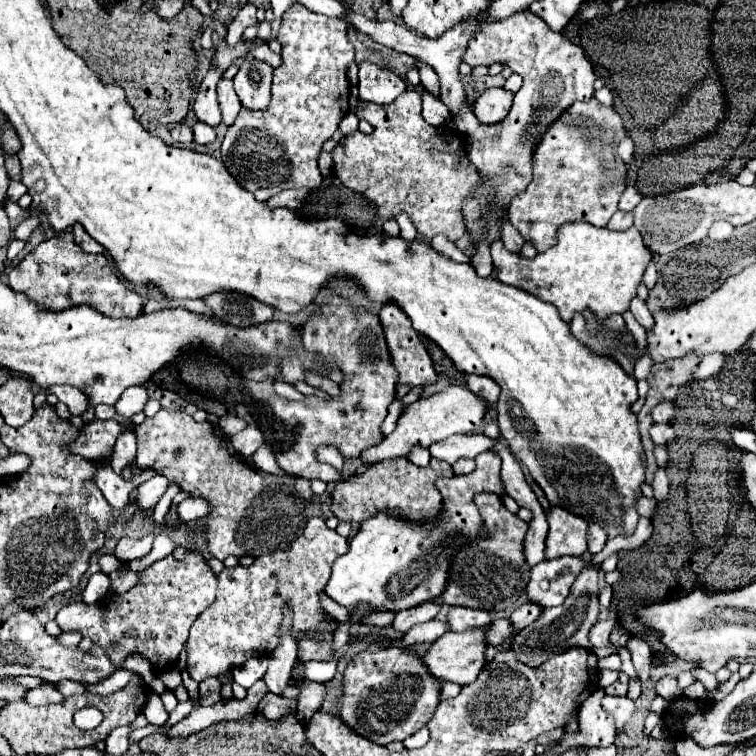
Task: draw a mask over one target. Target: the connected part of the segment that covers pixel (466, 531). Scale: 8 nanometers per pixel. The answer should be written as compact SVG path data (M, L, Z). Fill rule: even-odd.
M492 451L480 453L476 469L470 475L440 477L436 487L442 495L442 511L438 517L416 523L390 511L376 513L360 525L358 535L350 541L350 551L332 565L332 577L326 585L326 595L330 599L346 609L364 601L380 611L402 611L444 593L450 561L462 547L474 543L474 537L478 537L482 529L482 517L474 505L474 495L484 491L496 493L498 497L506 495L500 479L500 457Z

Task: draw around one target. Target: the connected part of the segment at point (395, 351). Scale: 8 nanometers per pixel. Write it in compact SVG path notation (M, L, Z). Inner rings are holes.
M386 303L380 311L380 323L386 335L386 345L390 349L390 357L392 357L392 365L398 371L398 383L400 385L408 385L408 387L426 387L436 383L436 371L432 365L432 359L428 357L428 351L424 349L422 341L418 339L418 333L414 333L410 319L394 305L394 303Z

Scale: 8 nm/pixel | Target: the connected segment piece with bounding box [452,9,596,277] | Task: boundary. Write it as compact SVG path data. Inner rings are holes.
M522 9L500 21L484 19L470 37L468 53L462 55L462 61L468 65L502 63L524 79L522 89L514 97L514 107L502 123L482 125L476 121L473 105L468 101L462 115L452 117L454 127L460 133L468 133L466 153L482 177L482 183L470 191L462 205L466 231L472 235L476 247L470 265L476 269L478 277L490 277L494 269L490 245L500 237L500 225L508 215L510 199L524 193L532 181L532 155L540 137L574 101L588 101L592 97L596 71L578 45L570 43L562 33L554 33L546 21L530 9Z

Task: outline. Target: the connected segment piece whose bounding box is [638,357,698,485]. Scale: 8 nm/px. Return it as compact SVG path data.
M684 357L682 361L666 361L666 363L660 363L660 365L654 365L646 377L648 385L650 385L650 391L646 395L646 403L642 407L642 411L638 413L638 423L640 423L640 433L642 433L642 445L646 449L646 483L652 485L652 479L654 479L654 473L658 469L656 461L654 461L654 455L652 455L652 449L654 449L654 443L648 435L648 427L652 425L652 419L650 417L650 409L662 401L672 401L678 393L678 389L692 381L692 369L698 365L698 357Z

